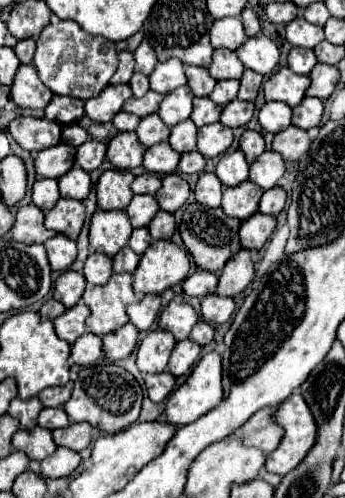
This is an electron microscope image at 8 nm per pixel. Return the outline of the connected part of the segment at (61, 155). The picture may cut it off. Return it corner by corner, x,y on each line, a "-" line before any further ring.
65,142
51,146
35,156
35,172
43,178
59,178
67,170
71,170
75,162
75,148
67,146

